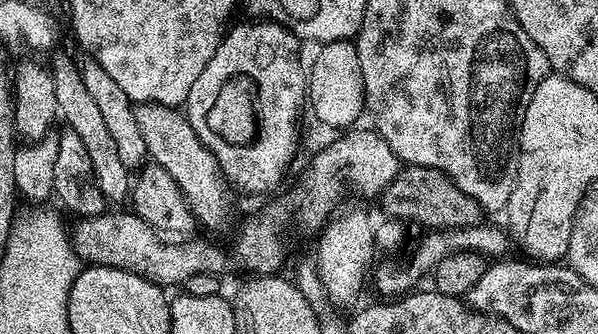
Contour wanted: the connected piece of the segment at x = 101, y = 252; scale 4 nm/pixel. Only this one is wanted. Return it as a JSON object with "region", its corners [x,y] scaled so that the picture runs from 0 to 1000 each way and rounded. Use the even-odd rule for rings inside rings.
{"region":[[[174,632],[161,650],[132,650],[127,659],[125,686],[122,674],[117,689],[115,719],[134,784],[147,796],[174,793],[216,811],[274,859],[304,856],[316,835],[316,823],[375,814],[380,775],[363,737],[351,734],[346,722],[333,722],[334,716],[313,716],[304,728],[274,716],[254,674],[242,668],[242,656],[236,656],[222,632],[211,635]]]}

